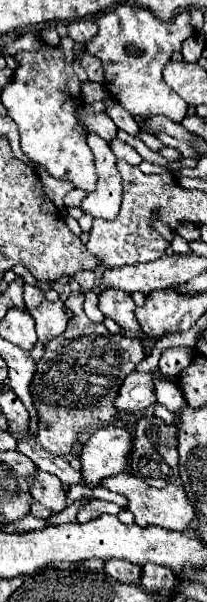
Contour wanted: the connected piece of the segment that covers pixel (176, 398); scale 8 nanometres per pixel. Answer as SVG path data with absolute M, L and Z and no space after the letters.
M154 379L154 391L156 391L158 403L164 405L166 409L170 409L172 413L178 413L182 409L182 405L186 405L186 399L184 399L182 391L172 381Z

